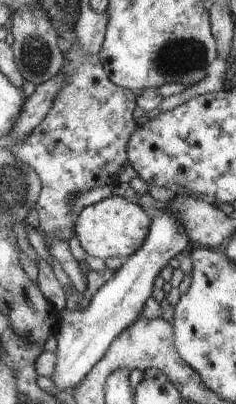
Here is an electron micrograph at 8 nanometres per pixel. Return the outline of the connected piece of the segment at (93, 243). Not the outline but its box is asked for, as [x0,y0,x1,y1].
[73,195,151,259]

